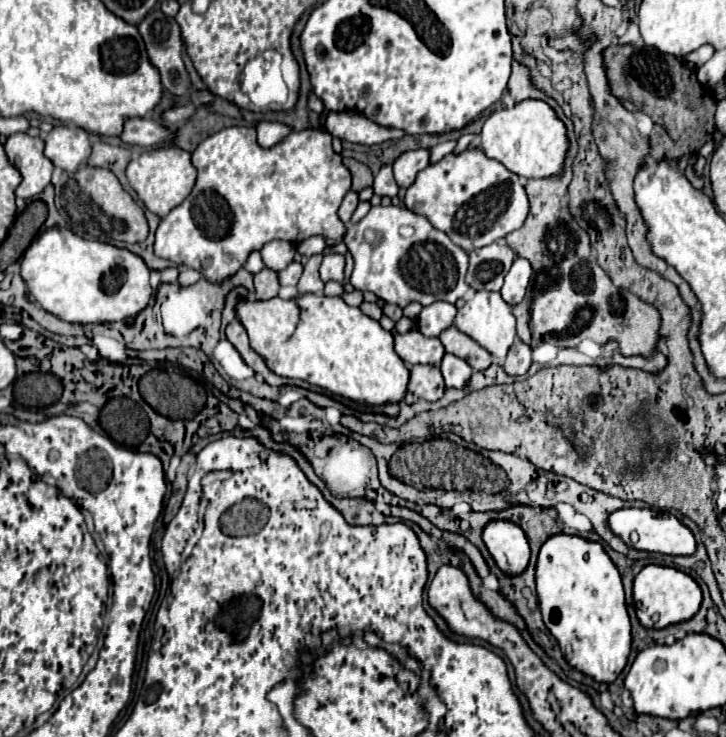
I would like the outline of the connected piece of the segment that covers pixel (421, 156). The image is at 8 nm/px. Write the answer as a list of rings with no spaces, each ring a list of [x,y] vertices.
[[[413,149],[403,151],[393,161],[393,173],[399,187],[409,187],[415,181],[415,175],[429,165],[429,149]]]

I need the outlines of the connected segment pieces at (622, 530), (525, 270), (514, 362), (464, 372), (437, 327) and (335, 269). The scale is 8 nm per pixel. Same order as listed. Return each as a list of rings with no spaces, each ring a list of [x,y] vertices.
[[[619,509],[609,517],[609,527],[613,533],[623,537],[623,541],[641,551],[655,551],[665,555],[693,555],[697,549],[695,537],[689,527],[685,527],[675,515],[659,509]]]
[[[517,257],[513,261],[513,267],[505,275],[505,283],[501,287],[501,295],[509,305],[517,305],[523,301],[527,287],[529,287],[531,273],[533,273],[533,269],[531,269],[529,261],[525,261],[523,257]]]
[[[517,339],[509,347],[503,369],[505,369],[507,375],[525,375],[529,365],[531,365],[531,347],[527,343],[523,343],[521,339]]]
[[[445,353],[439,367],[441,367],[447,387],[465,387],[465,383],[471,377],[471,367],[463,359],[453,357],[451,353]]]
[[[435,301],[433,305],[427,305],[423,307],[423,311],[419,313],[415,325],[417,329],[427,335],[427,337],[437,337],[443,329],[451,327],[453,325],[453,319],[455,319],[455,305],[451,303],[445,303],[445,301]]]
[[[329,253],[323,257],[321,263],[321,279],[323,281],[343,281],[343,269],[345,269],[345,257],[339,253]]]

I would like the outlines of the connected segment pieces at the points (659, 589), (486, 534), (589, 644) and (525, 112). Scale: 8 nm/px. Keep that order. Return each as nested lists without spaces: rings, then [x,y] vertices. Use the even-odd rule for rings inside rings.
[[[645,565],[635,581],[633,581],[633,599],[635,599],[635,611],[639,621],[645,627],[667,627],[671,623],[681,623],[691,619],[701,605],[701,587],[691,579],[687,573],[673,569],[673,567],[663,567],[663,565]]]
[[[493,519],[483,529],[483,541],[495,563],[507,575],[519,575],[529,563],[529,543],[525,533],[513,521]]]
[[[567,533],[549,537],[537,555],[537,593],[543,621],[569,665],[595,681],[615,681],[631,651],[631,623],[621,575],[603,545]]]
[[[525,99],[511,109],[499,109],[489,115],[489,119],[485,121],[481,129],[481,147],[487,157],[501,161],[509,171],[525,179],[541,179],[541,177],[561,177],[563,175],[563,167],[565,167],[565,159],[567,159],[571,143],[567,137],[565,123],[557,117],[551,105],[547,105],[541,99]]]

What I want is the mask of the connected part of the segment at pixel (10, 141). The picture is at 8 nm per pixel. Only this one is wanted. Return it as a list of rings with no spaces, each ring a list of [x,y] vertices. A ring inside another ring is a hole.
[[[15,133],[7,137],[5,153],[9,163],[19,169],[21,183],[15,191],[21,199],[31,199],[39,195],[51,181],[53,163],[43,155],[43,141],[39,137],[29,137],[27,133]]]

